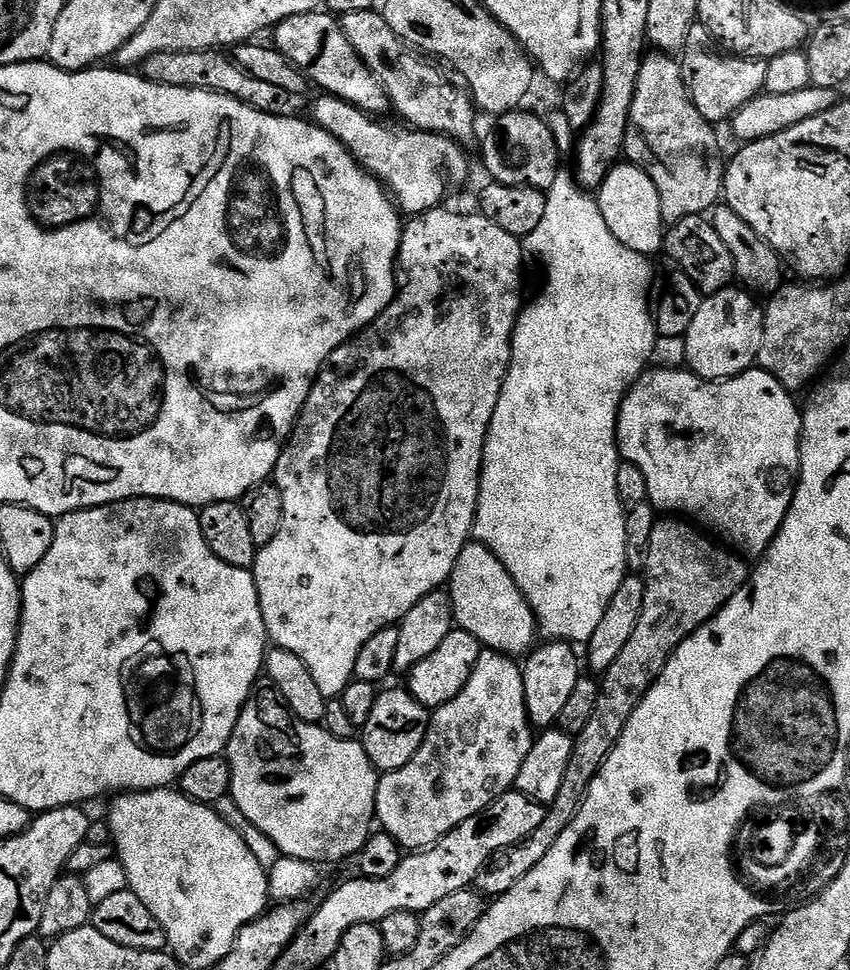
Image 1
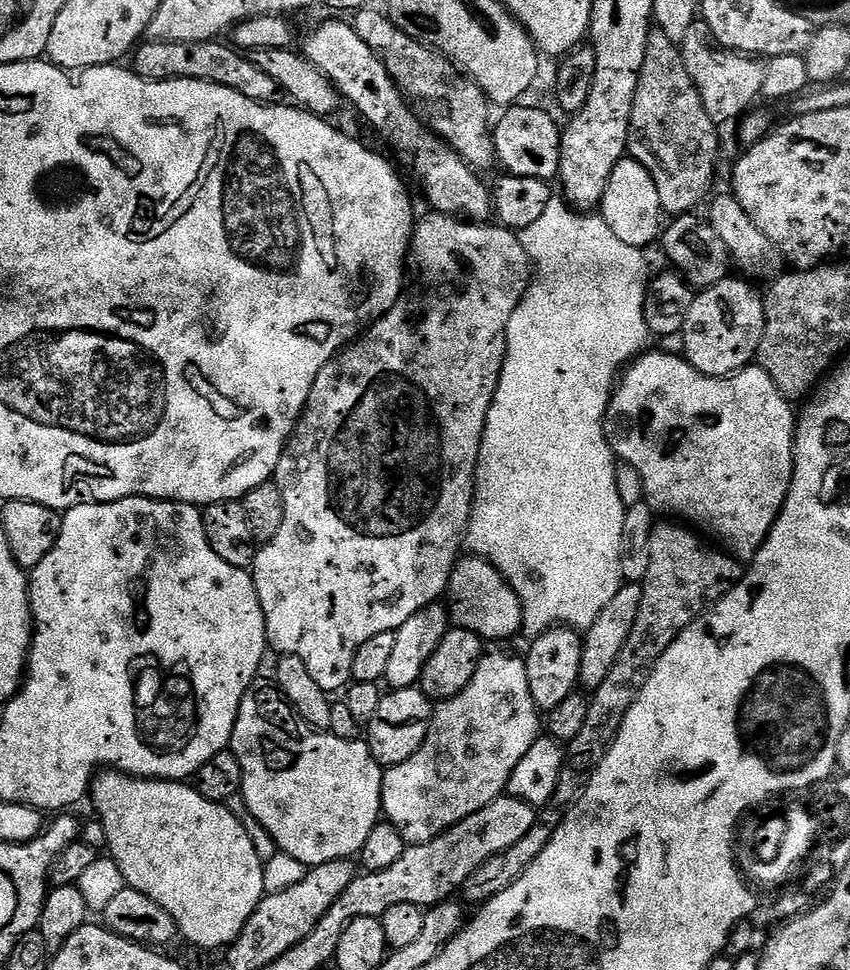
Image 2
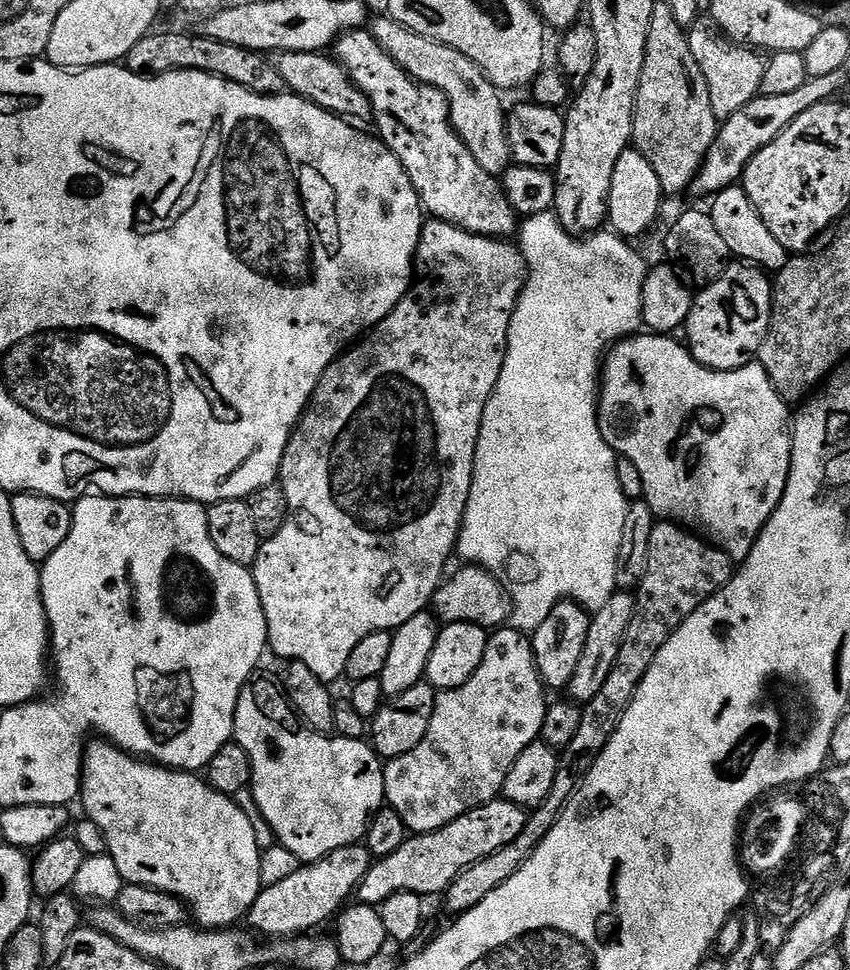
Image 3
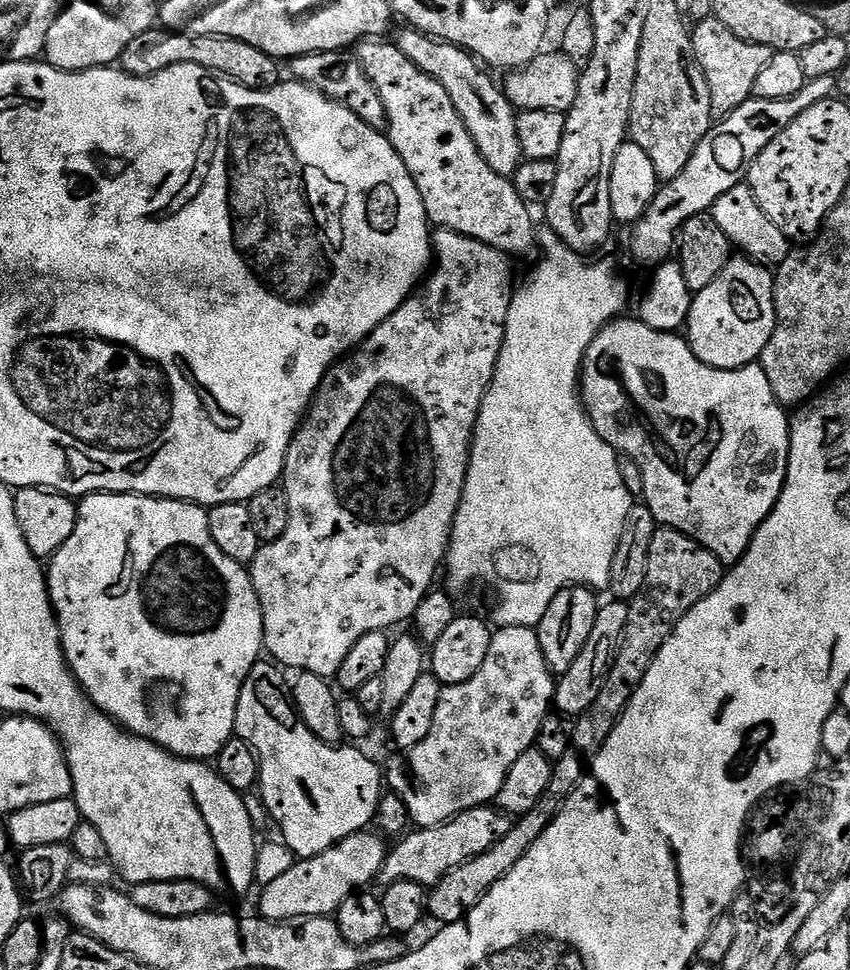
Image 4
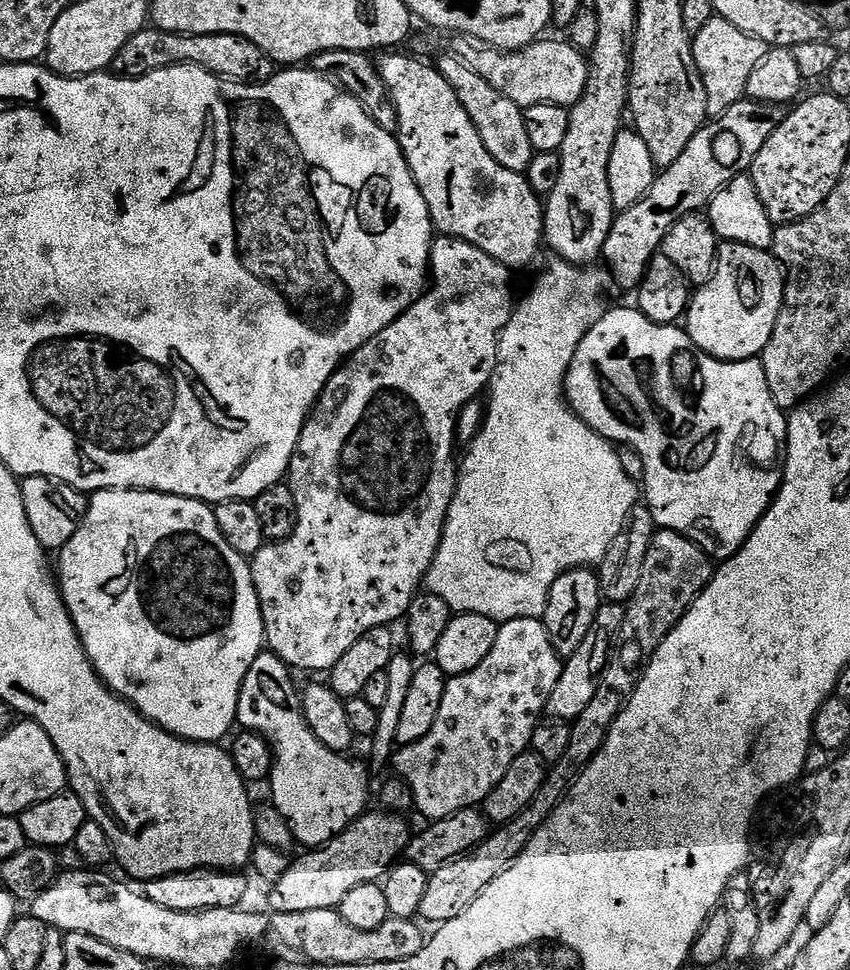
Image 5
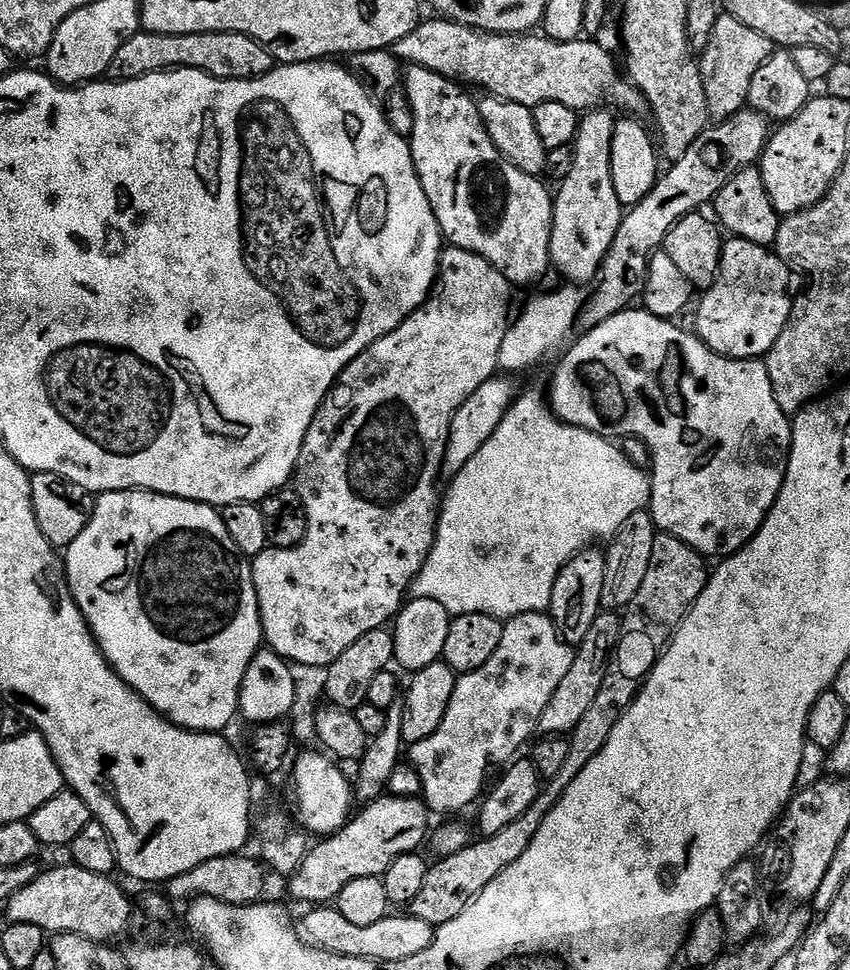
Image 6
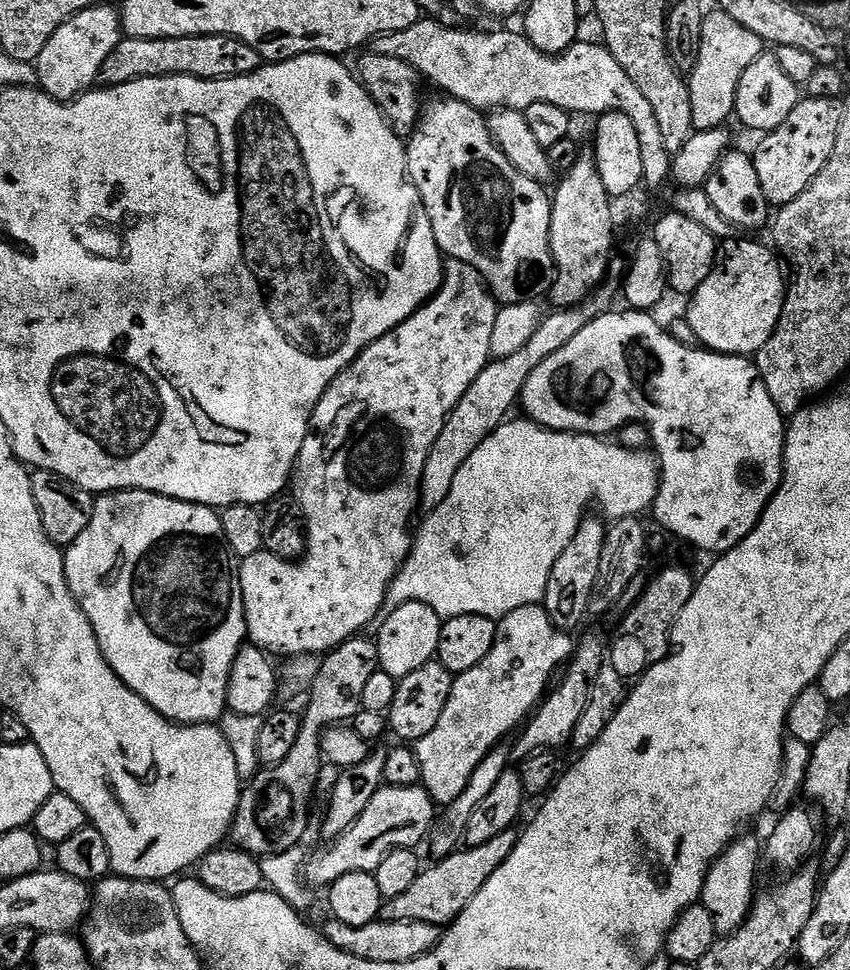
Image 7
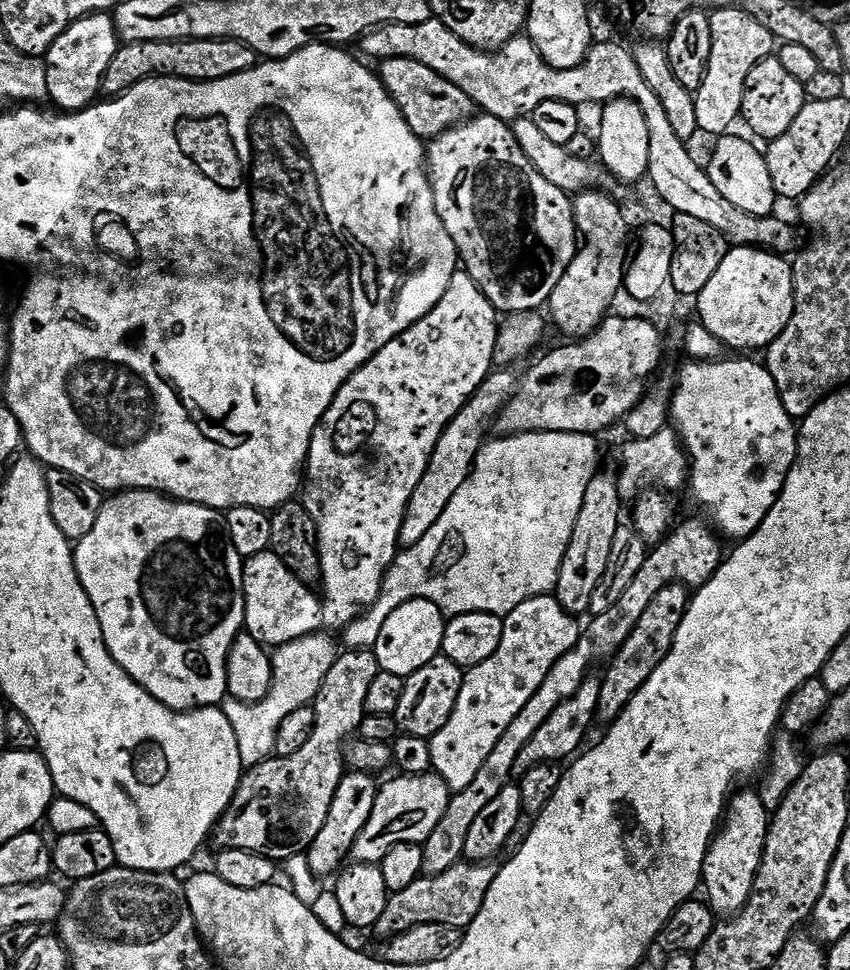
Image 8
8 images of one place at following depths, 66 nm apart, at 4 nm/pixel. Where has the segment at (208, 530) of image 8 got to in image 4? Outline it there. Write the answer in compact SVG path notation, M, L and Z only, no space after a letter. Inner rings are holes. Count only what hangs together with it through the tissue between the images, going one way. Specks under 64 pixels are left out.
M94 492L79 501L74 534L70 534L67 542L51 557L46 575L48 592L52 595L52 607L56 609L56 619L60 621L61 633L67 640L71 667L76 670L84 668L85 685L96 684L95 699L99 707L133 736L141 736L143 740L154 742L175 756L205 762L219 756L222 746L233 739L236 731L238 698L242 694L242 686L265 651L264 623L262 606L252 585L249 569L222 552L210 532L207 511L201 505L190 504L186 500L138 496L134 492Z

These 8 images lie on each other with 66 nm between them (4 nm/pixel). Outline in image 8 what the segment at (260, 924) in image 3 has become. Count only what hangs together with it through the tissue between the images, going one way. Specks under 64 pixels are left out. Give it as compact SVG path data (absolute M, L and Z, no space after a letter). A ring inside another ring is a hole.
M396 774L393 780L379 785L374 810L370 810L370 818L362 826L362 834L354 842L350 853L353 861L361 864L379 865L384 853L395 844L423 845L426 838L438 826L442 814L446 814L446 806L450 799L450 789L443 778L435 774L422 776L406 776Z

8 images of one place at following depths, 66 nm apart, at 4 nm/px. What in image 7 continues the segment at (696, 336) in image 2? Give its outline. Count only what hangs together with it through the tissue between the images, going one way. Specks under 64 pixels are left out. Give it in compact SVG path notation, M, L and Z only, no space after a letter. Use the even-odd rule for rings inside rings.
M740 244L732 252L728 261L721 263L716 271L698 286L698 290L691 297L692 309L688 312L688 324L703 347L723 352L725 356L751 357L763 352L776 333L780 319L784 317L784 301L788 298L790 284L786 279L786 272L780 269L776 256L764 244Z

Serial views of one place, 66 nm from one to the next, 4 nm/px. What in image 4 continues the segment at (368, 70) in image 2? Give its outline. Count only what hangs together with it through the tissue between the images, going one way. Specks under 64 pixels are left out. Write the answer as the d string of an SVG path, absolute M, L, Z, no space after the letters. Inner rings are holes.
M361 40L354 54L380 96L383 115L388 116L388 141L414 178L429 221L437 229L480 240L505 254L526 251L532 244L529 205L518 194L515 183L499 176L482 158L444 87L418 70L395 42Z

